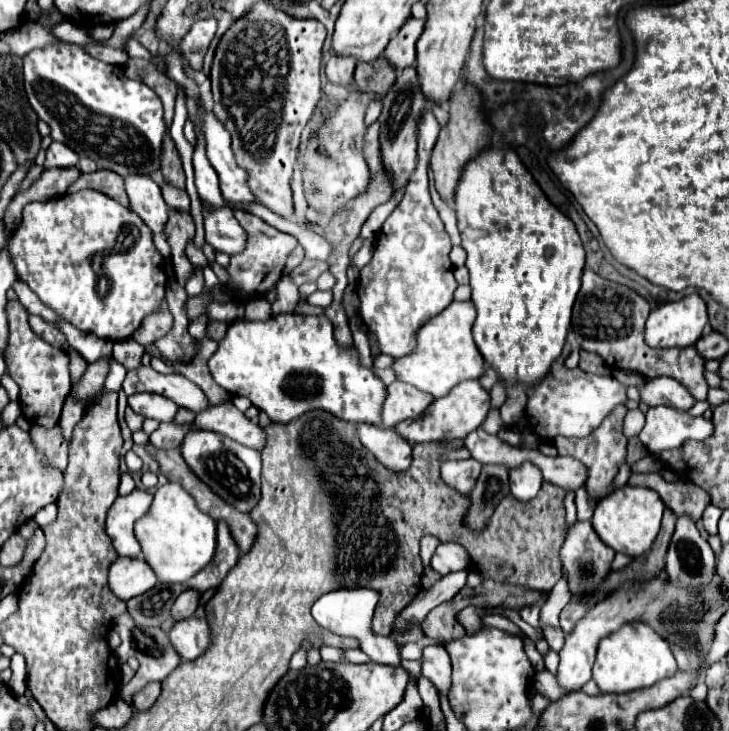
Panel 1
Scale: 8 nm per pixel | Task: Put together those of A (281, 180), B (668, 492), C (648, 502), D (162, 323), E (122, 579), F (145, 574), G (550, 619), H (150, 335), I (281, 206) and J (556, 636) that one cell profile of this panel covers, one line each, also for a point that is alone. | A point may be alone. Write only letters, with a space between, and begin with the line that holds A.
A I
B
C
D H
E F
G
J

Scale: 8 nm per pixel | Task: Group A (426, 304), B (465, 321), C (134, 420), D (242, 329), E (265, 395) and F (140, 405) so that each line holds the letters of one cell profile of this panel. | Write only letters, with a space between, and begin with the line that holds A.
A
B
C
D E
F

